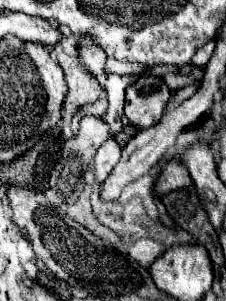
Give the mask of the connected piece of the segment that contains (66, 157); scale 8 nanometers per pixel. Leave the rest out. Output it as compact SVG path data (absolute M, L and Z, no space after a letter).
M84 117L80 133L68 141L50 175L50 189L84 189L84 175L96 155L96 149L108 137L108 125L96 117Z

